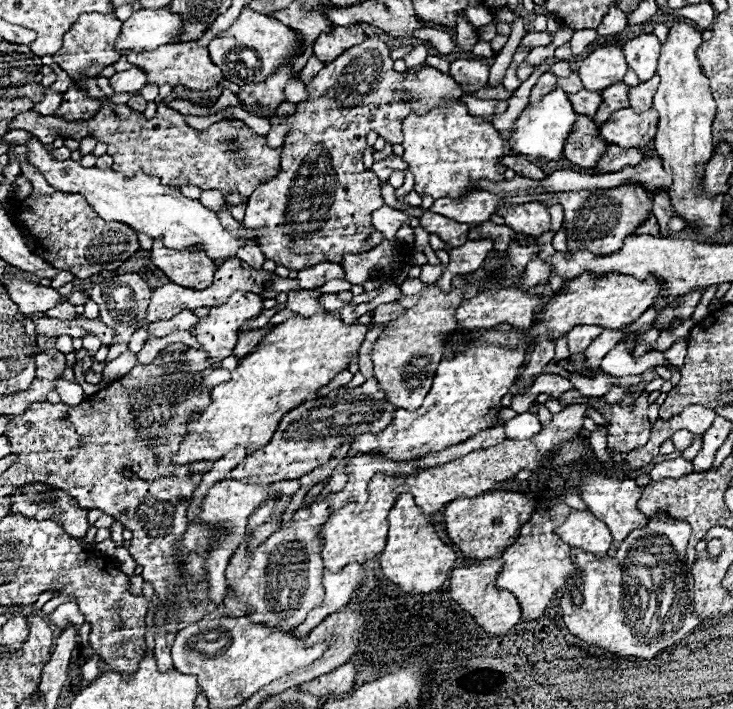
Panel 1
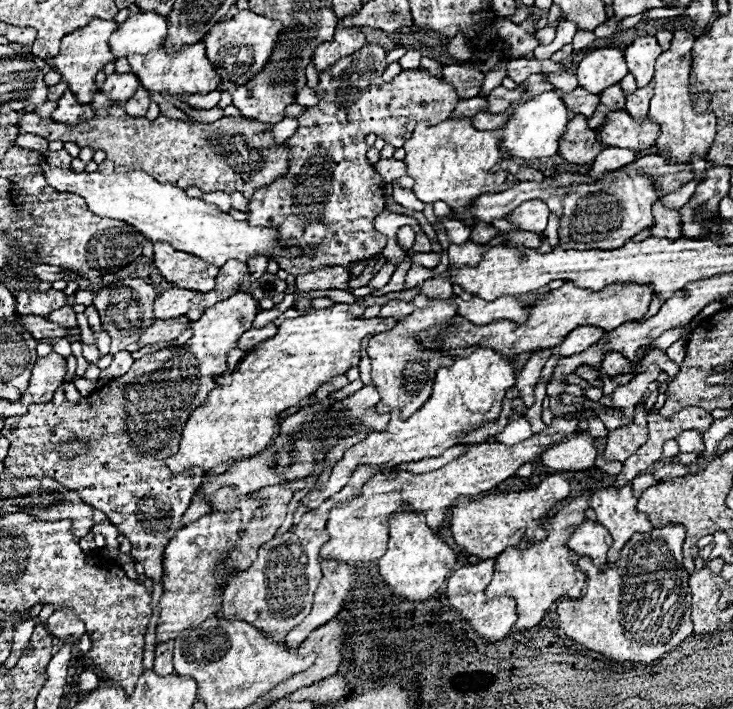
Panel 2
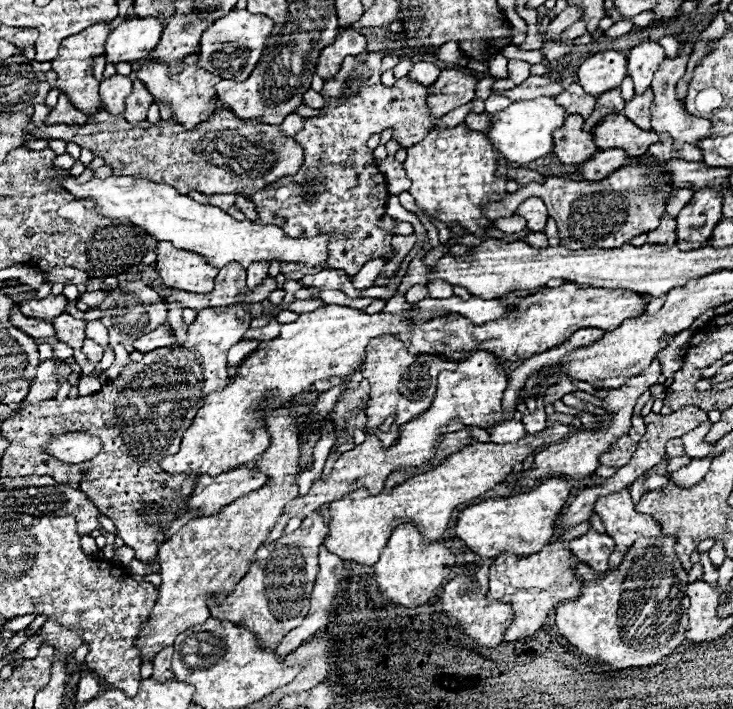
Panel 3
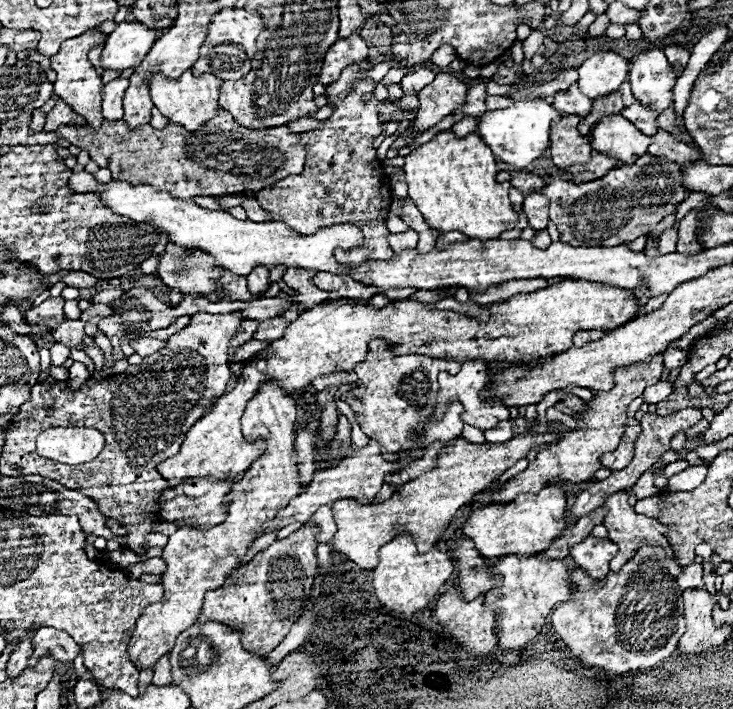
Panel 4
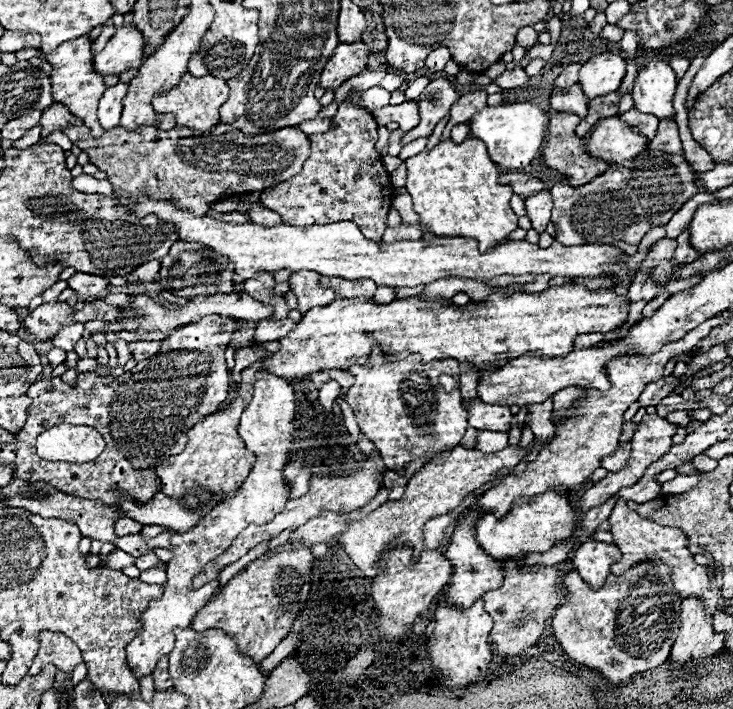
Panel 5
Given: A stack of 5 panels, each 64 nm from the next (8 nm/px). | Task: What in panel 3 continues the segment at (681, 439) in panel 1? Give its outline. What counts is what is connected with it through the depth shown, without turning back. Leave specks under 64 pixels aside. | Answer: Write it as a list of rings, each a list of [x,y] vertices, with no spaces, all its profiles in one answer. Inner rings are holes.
[[[710,421],[704,422],[700,424],[698,428],[686,432],[686,434],[682,436],[684,452],[686,452],[690,458],[706,458],[706,456],[711,453],[714,445],[704,444],[704,436],[706,436],[711,426],[712,423]]]

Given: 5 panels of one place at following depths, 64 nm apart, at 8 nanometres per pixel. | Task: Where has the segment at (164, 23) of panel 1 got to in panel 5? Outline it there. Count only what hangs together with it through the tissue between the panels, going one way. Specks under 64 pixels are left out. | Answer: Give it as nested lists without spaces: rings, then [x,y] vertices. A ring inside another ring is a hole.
[[[122,24],[108,40],[106,48],[94,56],[94,70],[102,76],[122,74],[130,68],[140,68],[144,60],[144,34],[132,24]]]

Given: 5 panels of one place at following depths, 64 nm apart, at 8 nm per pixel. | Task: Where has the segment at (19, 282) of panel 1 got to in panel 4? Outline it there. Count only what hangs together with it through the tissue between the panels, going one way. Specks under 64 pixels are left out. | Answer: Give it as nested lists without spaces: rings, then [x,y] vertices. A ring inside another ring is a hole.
[[[48,298],[38,306],[30,306],[26,310],[26,320],[30,324],[40,324],[54,330],[64,320],[64,298]]]

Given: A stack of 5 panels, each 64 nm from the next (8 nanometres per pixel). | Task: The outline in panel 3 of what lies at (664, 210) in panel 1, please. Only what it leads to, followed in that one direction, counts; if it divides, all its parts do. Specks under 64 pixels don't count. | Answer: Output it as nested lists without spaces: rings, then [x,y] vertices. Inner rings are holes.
[[[664,212],[660,216],[660,226],[648,234],[648,242],[672,246],[676,242],[676,220]]]

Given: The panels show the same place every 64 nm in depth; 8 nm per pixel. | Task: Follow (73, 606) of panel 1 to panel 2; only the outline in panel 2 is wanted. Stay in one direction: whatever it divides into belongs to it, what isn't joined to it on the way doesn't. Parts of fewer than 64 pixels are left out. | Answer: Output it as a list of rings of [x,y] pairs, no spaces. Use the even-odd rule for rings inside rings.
[[[62,608],[56,610],[48,620],[46,620],[46,628],[50,630],[52,636],[64,640],[70,638],[72,642],[80,640],[80,636],[84,634],[84,624],[82,620],[78,620],[72,612],[72,608]]]

